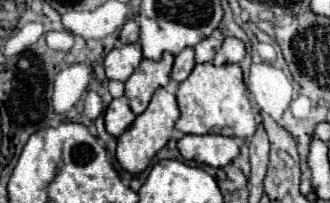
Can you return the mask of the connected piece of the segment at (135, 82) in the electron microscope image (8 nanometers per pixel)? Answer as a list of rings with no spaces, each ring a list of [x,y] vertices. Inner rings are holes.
[[[164,52],[160,60],[144,58],[140,66],[134,70],[134,74],[126,80],[126,98],[134,114],[142,114],[154,90],[170,82],[172,62],[174,62],[174,56],[170,52]]]

